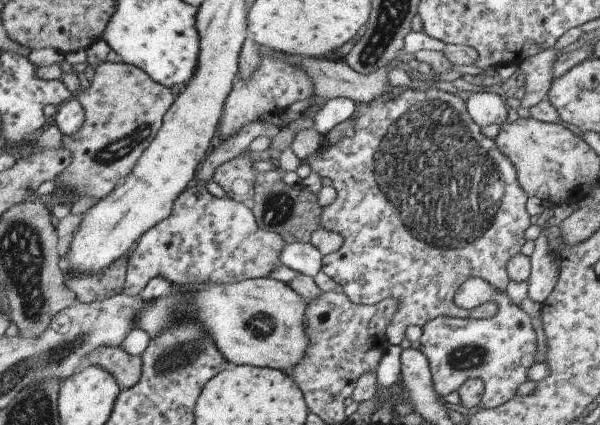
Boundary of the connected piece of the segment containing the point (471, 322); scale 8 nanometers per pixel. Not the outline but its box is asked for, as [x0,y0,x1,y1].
[418,277,537,409]

